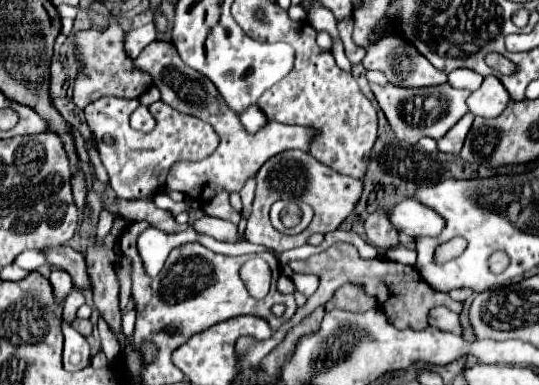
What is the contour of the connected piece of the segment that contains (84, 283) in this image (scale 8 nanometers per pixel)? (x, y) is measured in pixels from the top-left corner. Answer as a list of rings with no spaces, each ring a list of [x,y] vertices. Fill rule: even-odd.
[[[47,247],[43,251],[47,255],[49,265],[65,269],[71,275],[73,287],[91,289],[91,283],[87,277],[87,263],[79,251],[75,251],[73,247]]]

